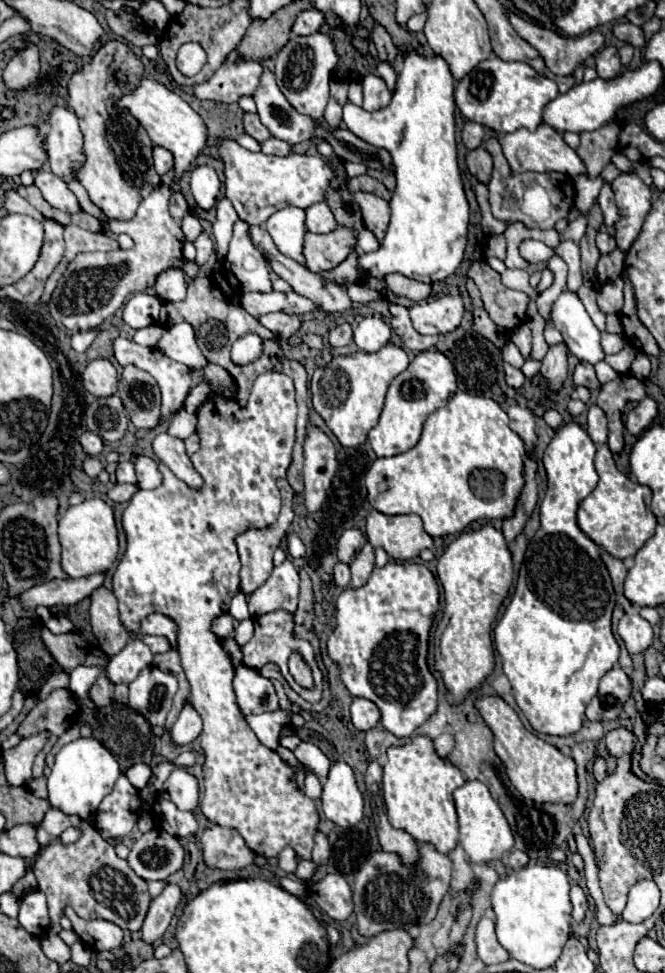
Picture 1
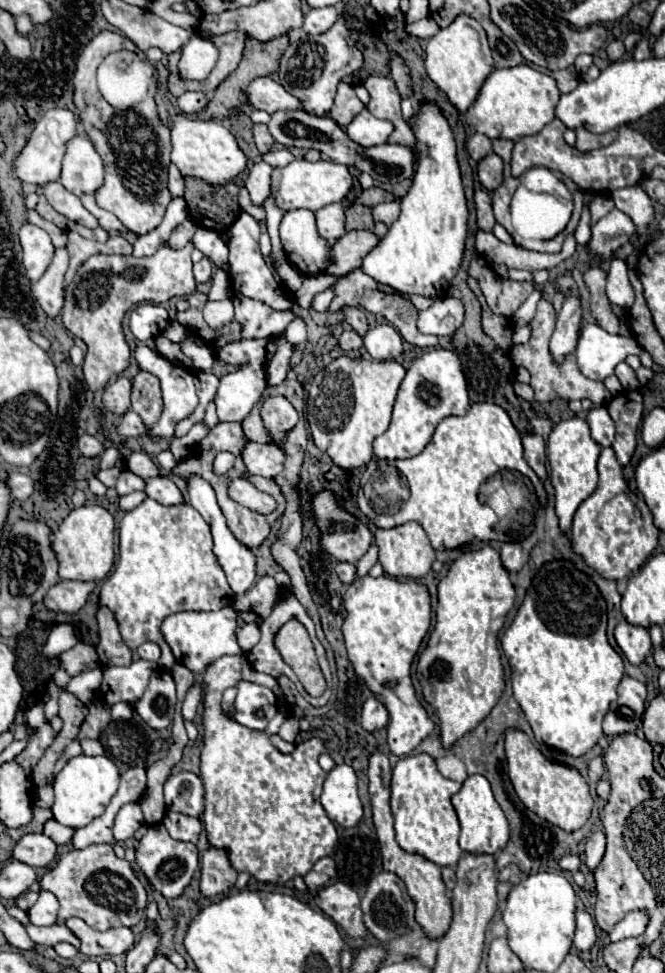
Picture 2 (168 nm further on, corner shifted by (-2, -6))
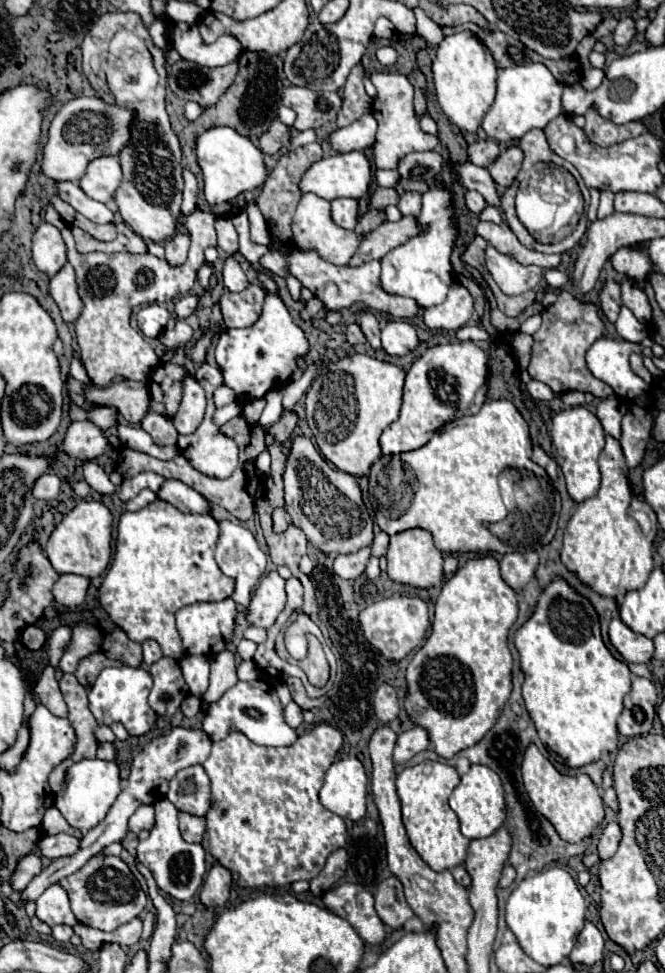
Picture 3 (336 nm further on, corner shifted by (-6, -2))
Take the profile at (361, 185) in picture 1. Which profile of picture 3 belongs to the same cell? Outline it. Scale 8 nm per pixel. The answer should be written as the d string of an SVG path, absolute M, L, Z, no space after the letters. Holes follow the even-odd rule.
M375 188L375 192L371 194L371 206L377 210L383 210L389 204L397 204L399 194L395 192L395 188Z

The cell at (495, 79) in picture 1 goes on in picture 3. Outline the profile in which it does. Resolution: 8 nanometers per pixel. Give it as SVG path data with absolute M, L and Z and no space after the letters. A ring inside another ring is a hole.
M519 64L503 68L497 74L497 96L483 118L483 130L497 142L515 142L533 128L545 128L549 120L561 114L563 84L555 80L545 64Z

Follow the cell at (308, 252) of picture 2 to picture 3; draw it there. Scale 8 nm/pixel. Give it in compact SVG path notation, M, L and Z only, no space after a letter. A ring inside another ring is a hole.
M305 194L299 200L291 228L293 228L293 246L295 248L299 248L301 252L315 250L319 254L319 258L323 258L331 264L347 264L359 246L359 238L355 232L341 230L339 226L333 226L329 202L323 198L317 198L317 194Z

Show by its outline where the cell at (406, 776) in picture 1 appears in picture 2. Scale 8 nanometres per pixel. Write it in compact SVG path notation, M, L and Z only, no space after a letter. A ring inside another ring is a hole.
M415 754L397 762L391 780L391 808L395 818L397 842L405 852L419 854L437 866L457 866L463 850L459 848L459 820L451 796L461 788L459 782L445 778L431 756Z

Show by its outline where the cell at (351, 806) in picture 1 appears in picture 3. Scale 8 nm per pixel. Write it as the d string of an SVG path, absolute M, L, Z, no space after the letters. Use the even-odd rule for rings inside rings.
M341 758L331 764L319 790L321 804L341 818L359 820L365 816L363 802L367 798L367 776L357 758Z

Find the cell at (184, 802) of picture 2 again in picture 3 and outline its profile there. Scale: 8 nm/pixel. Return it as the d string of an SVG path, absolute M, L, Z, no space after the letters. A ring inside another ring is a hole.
M197 764L179 770L175 778L169 782L167 798L181 812L205 816L211 806L211 788L203 766Z

